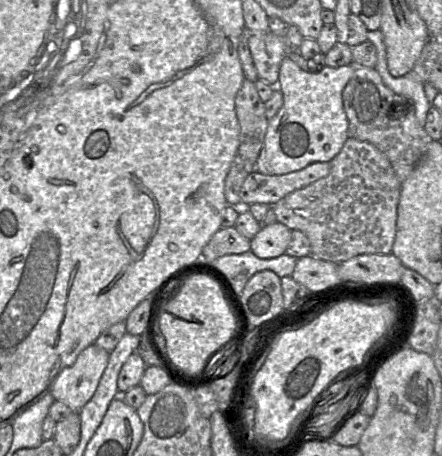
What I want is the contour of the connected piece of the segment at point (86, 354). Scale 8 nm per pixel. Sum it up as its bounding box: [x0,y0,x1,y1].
[52,343,110,412]

